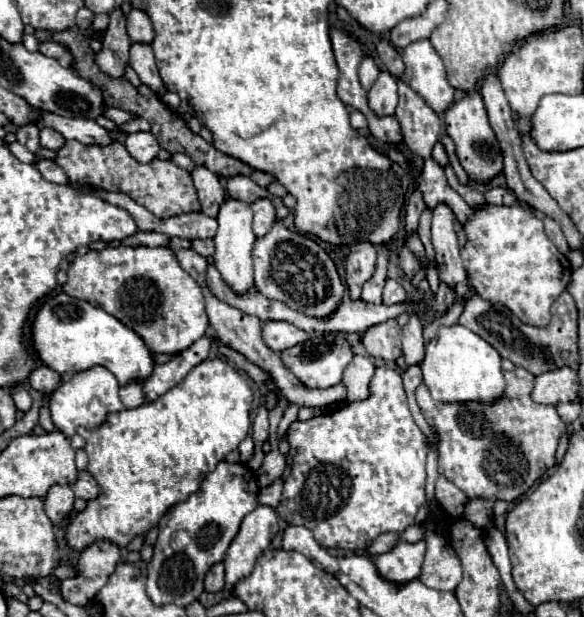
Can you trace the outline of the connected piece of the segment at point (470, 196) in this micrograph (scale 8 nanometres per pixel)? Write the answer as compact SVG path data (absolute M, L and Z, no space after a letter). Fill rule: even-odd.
M446 165L446 167L444 167L444 173L446 173L446 179L448 179L450 187L452 187L456 193L460 193L460 195L462 195L462 199L464 199L470 207L482 207L482 205L486 203L486 201L484 201L484 195L482 195L480 191L472 189L470 185L460 183L460 179L456 177L456 173L454 173L454 169L452 169L450 165Z

